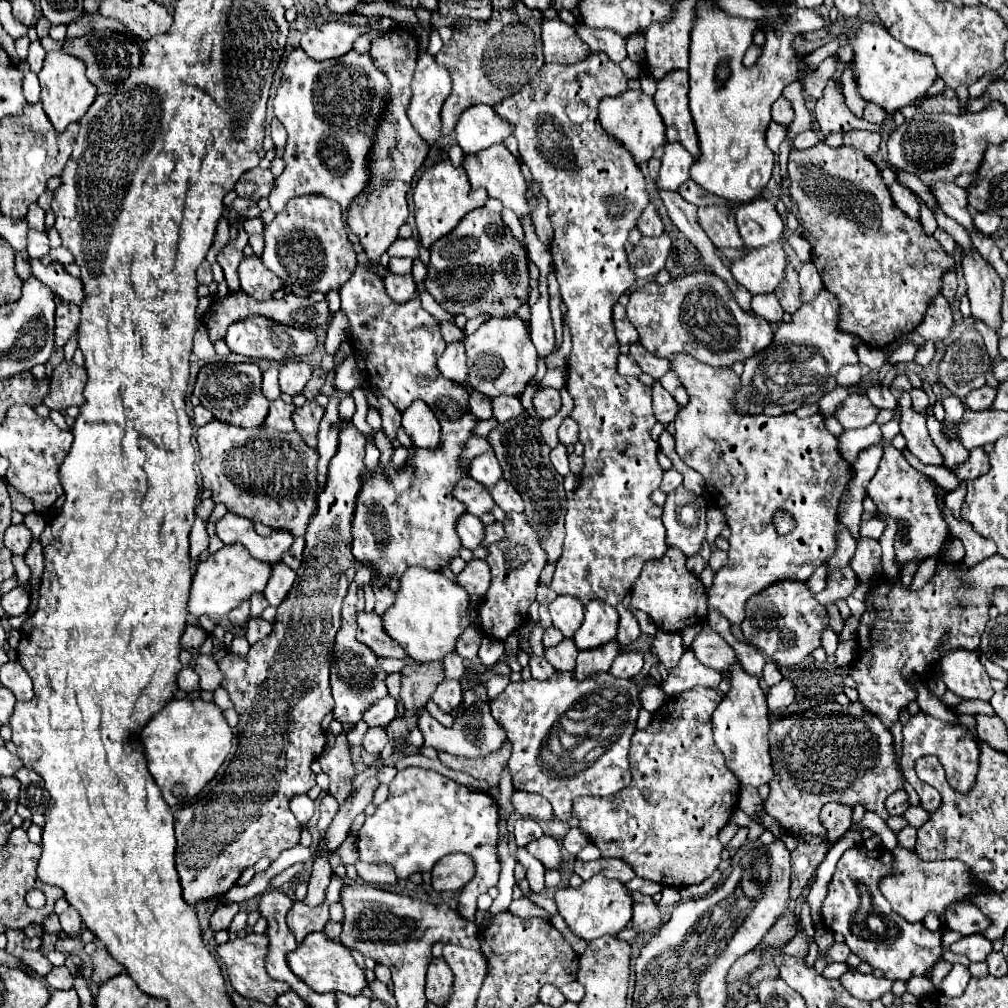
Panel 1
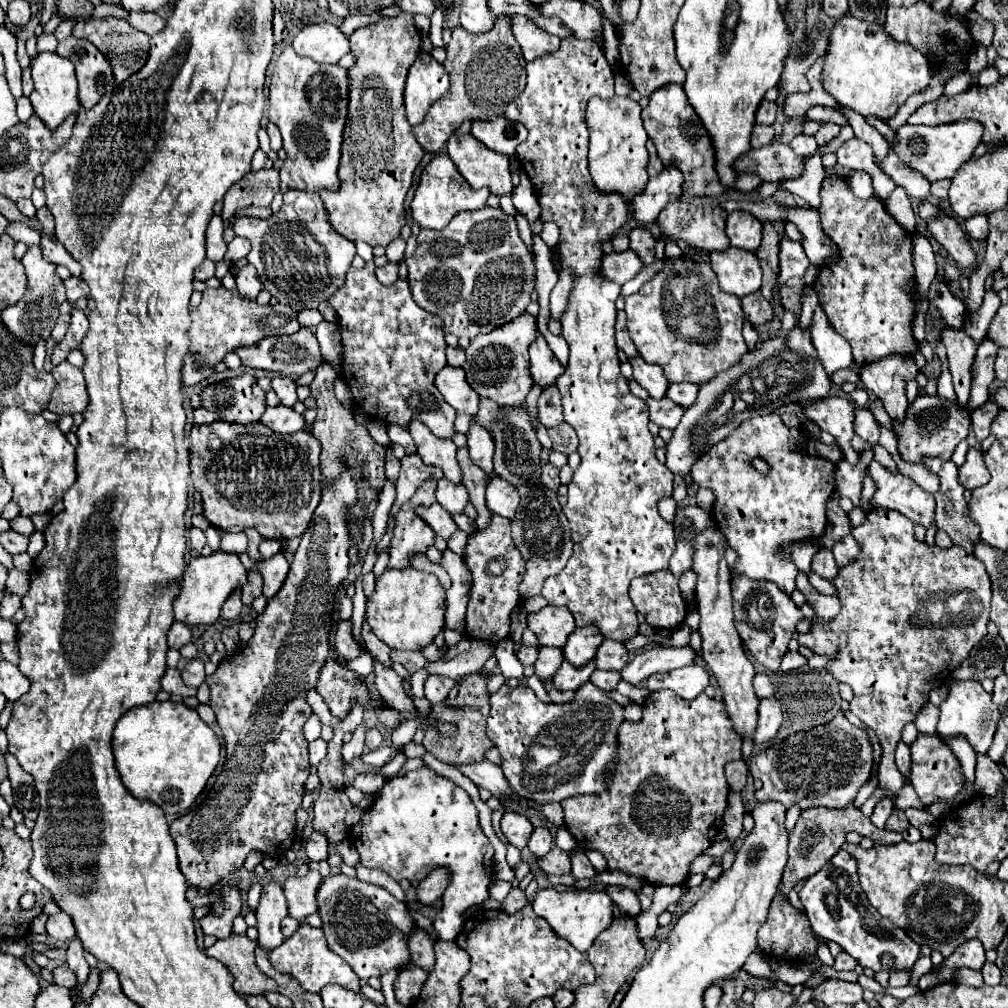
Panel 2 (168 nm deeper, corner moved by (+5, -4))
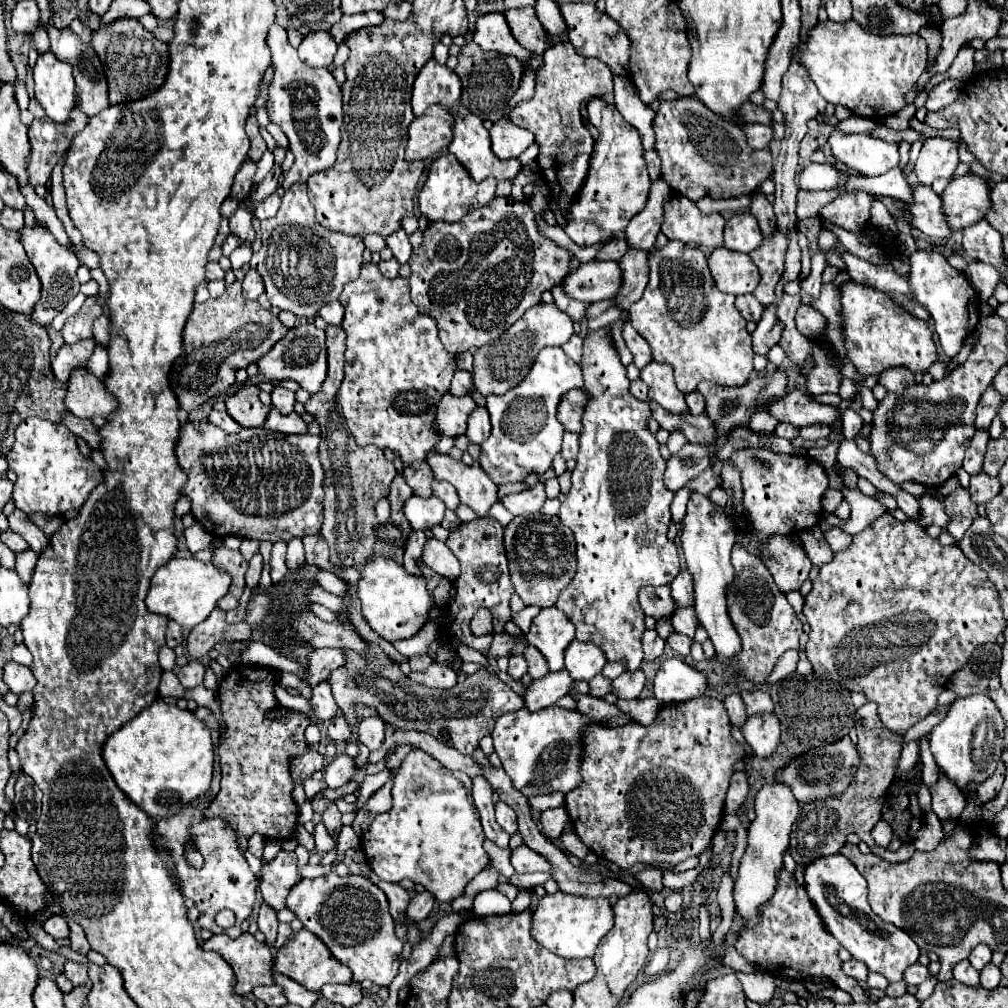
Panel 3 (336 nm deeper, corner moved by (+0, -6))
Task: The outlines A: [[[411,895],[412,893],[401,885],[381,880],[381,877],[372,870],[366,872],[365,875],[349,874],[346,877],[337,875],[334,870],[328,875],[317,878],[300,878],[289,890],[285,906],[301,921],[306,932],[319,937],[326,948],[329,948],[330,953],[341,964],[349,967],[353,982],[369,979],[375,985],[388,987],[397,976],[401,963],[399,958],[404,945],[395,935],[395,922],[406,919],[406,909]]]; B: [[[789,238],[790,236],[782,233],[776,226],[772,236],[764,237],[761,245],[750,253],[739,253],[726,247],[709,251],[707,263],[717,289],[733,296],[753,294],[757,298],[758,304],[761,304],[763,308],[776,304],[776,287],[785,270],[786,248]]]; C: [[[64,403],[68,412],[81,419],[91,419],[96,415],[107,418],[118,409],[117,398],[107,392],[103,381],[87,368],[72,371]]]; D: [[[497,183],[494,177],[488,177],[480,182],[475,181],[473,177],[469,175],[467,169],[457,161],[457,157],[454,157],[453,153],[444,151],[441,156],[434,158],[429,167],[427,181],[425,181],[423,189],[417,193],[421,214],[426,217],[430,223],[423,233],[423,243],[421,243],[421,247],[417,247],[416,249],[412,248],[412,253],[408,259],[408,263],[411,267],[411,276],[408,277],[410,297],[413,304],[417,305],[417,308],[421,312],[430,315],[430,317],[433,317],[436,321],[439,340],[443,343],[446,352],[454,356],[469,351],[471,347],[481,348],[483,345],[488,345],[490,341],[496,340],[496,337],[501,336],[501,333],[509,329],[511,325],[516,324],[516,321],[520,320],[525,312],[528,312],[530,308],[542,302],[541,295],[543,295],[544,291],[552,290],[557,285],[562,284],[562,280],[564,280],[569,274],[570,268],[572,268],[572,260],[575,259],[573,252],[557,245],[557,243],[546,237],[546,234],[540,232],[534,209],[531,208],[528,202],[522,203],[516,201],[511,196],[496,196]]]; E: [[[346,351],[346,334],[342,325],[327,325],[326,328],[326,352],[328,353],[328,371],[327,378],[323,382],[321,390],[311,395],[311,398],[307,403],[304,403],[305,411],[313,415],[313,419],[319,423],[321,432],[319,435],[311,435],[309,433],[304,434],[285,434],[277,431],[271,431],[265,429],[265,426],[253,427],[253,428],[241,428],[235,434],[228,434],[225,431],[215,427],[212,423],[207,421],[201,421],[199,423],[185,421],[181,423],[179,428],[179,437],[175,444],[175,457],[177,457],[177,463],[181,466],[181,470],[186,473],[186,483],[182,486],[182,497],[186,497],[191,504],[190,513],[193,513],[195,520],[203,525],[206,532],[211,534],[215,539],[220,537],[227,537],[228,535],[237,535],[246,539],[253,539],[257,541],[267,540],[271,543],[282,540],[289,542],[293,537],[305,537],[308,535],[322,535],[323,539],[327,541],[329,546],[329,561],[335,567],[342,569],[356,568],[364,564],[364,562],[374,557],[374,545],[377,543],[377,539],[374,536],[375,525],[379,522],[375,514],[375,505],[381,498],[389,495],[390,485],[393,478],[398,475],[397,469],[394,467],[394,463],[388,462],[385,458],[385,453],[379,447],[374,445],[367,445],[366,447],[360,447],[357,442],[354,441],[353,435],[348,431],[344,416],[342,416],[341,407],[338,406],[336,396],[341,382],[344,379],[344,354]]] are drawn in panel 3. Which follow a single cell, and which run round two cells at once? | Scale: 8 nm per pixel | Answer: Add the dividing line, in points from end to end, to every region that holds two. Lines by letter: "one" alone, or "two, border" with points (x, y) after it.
A: two, border (365, 874), (385, 895), (388, 909), (394, 922)
B: two, border (748, 253), (759, 275), (759, 280), (752, 291), (753, 293)
C: one
D: two, border (495, 196), (486, 204), (472, 209), (454, 223), (440, 220), (430, 222)
E: two, border (320, 434), (317, 447), (323, 470), (323, 520), (319, 529), (320, 532)

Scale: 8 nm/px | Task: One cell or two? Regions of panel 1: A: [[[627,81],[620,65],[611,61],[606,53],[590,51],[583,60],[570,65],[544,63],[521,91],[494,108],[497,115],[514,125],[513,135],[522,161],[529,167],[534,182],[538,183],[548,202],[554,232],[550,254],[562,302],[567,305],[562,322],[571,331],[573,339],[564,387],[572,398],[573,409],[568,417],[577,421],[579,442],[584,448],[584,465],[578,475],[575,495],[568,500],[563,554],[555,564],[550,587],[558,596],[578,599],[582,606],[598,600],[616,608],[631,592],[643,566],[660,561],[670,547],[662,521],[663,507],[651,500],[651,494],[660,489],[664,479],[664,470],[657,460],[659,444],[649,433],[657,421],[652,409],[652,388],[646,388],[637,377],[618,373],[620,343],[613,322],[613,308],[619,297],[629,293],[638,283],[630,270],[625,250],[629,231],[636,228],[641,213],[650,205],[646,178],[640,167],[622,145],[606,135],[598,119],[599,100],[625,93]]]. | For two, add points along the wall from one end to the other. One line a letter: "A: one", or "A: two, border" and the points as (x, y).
A: one

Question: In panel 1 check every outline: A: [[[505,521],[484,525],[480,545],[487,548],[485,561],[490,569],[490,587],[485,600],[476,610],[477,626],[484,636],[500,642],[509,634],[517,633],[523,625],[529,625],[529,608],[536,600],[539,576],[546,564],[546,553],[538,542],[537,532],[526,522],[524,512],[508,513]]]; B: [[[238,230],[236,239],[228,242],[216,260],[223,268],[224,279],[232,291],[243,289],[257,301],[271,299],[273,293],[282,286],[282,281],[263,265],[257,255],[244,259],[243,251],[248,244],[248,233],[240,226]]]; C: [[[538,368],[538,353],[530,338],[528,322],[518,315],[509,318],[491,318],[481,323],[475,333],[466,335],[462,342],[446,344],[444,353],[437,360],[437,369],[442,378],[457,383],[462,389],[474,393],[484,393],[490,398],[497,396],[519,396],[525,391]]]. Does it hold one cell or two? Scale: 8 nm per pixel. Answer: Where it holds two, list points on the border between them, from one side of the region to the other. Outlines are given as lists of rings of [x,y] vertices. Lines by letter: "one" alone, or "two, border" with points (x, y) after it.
A: two, border (502, 522), (504, 534), (497, 542), (493, 542), (486, 547)
B: two, border (243, 258), (237, 267), (240, 287)
C: two, border (462, 341), (465, 349), (465, 362), (468, 368), (467, 379), (476, 392)

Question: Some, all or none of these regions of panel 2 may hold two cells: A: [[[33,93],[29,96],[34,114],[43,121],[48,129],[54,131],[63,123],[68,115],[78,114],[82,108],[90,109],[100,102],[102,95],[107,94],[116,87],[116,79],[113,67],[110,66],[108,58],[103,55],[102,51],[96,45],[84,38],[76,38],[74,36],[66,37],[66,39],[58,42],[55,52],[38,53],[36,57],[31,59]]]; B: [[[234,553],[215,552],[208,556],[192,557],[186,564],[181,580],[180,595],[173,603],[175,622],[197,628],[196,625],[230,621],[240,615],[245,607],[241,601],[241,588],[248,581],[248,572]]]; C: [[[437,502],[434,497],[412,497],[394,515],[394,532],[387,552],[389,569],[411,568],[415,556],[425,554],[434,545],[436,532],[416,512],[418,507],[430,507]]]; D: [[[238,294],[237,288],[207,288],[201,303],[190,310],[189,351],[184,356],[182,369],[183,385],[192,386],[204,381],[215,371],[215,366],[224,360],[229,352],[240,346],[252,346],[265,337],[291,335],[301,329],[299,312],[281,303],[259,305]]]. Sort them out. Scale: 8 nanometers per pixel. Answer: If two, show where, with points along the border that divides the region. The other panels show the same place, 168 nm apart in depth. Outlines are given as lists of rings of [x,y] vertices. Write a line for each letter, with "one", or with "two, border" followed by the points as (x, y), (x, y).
A: two, border (55, 52), (64, 56), (74, 68), (77, 79), (77, 97), (82, 107)
B: two, border (240, 590), (235, 590), (223, 602), (220, 610), (220, 620)
C: one
D: one

